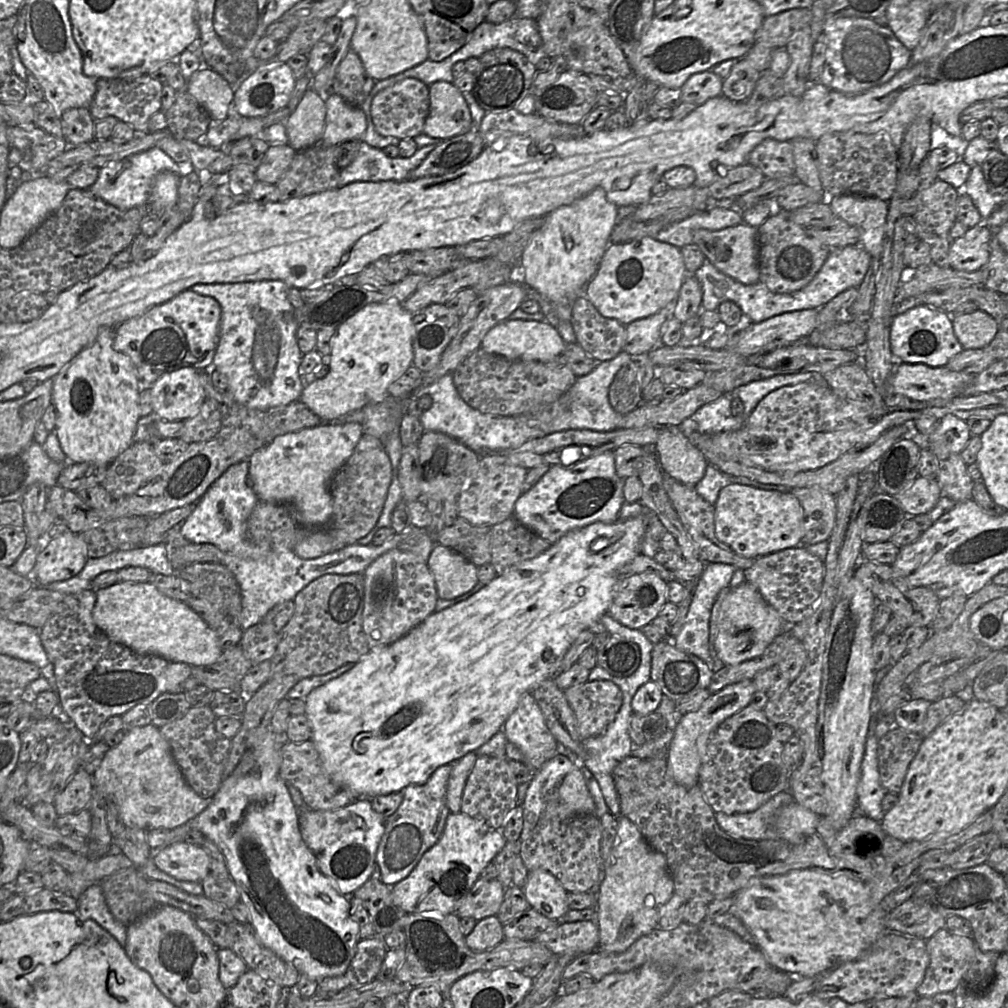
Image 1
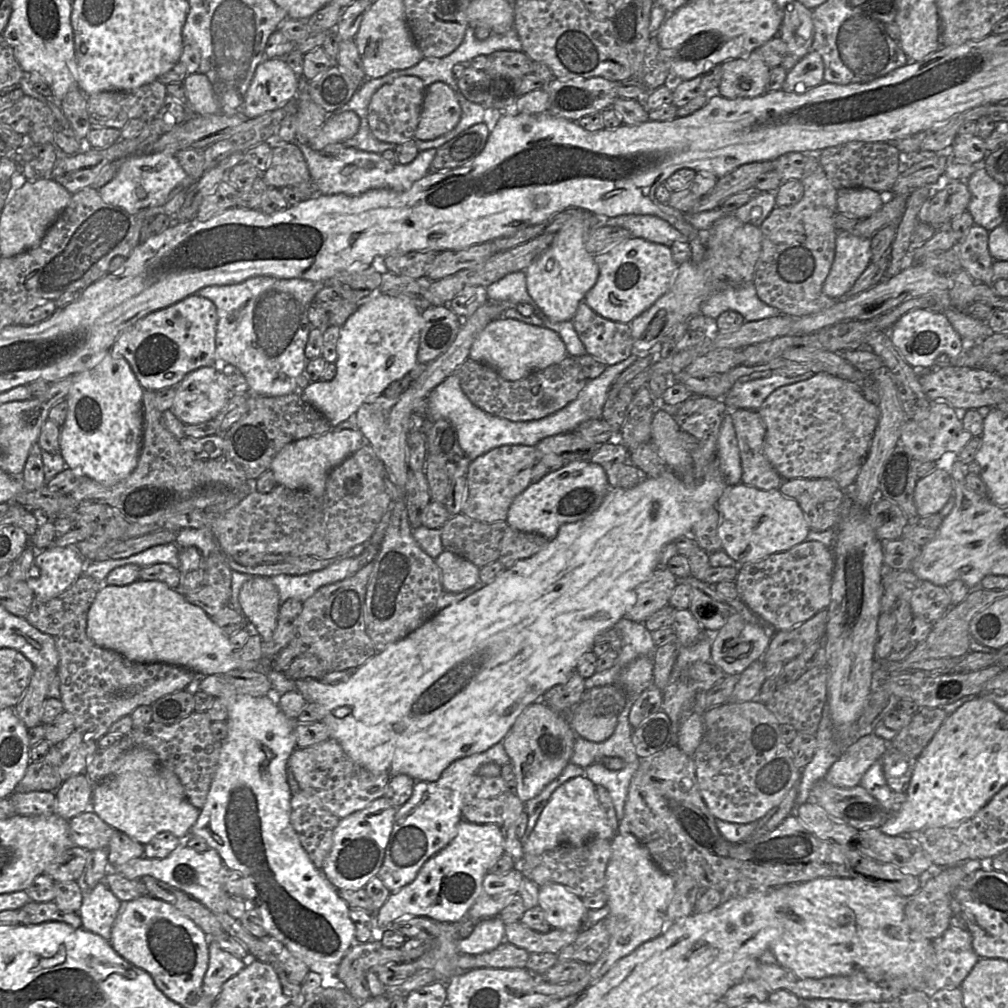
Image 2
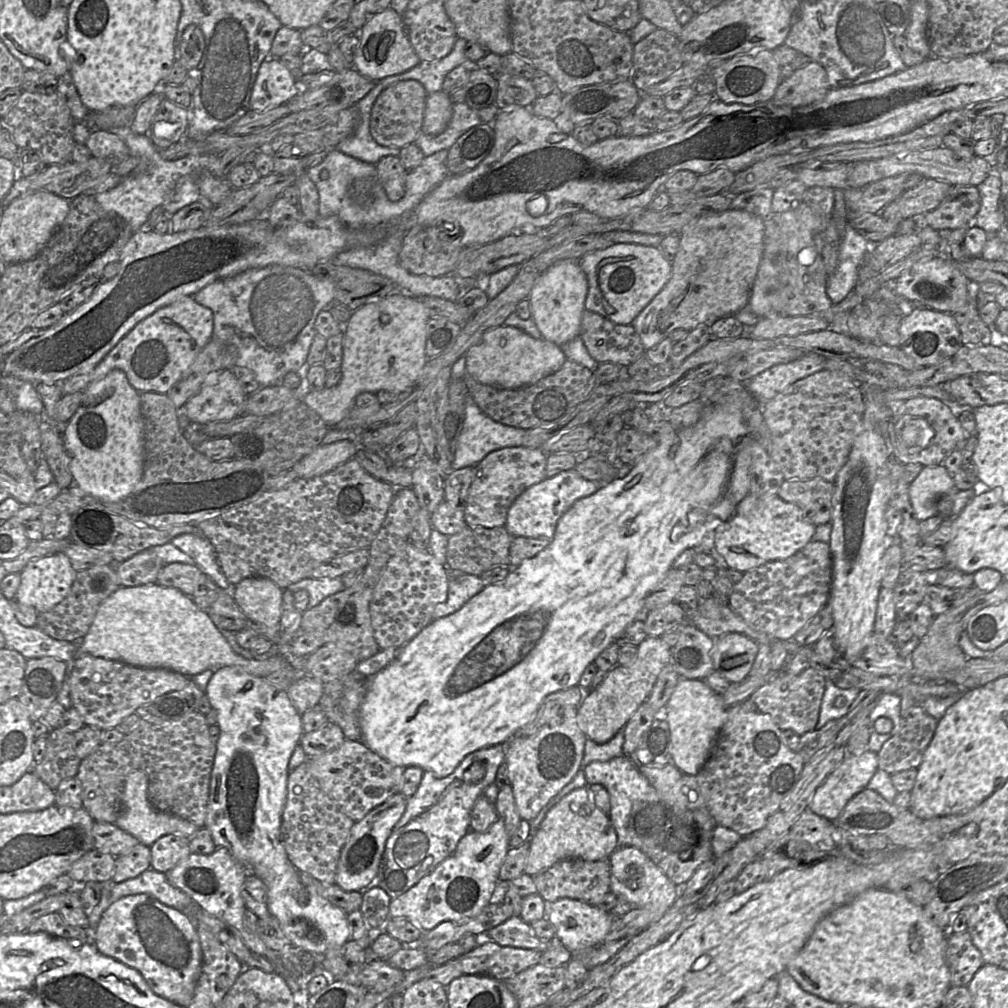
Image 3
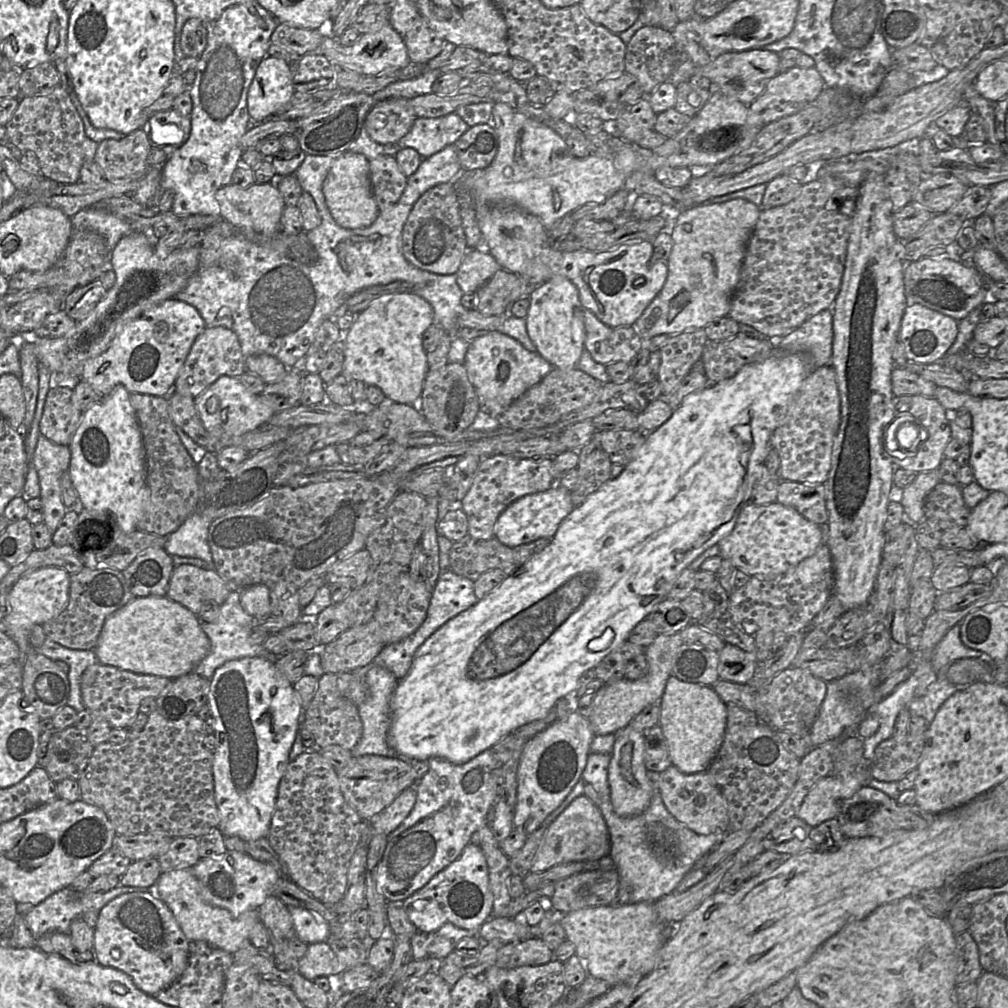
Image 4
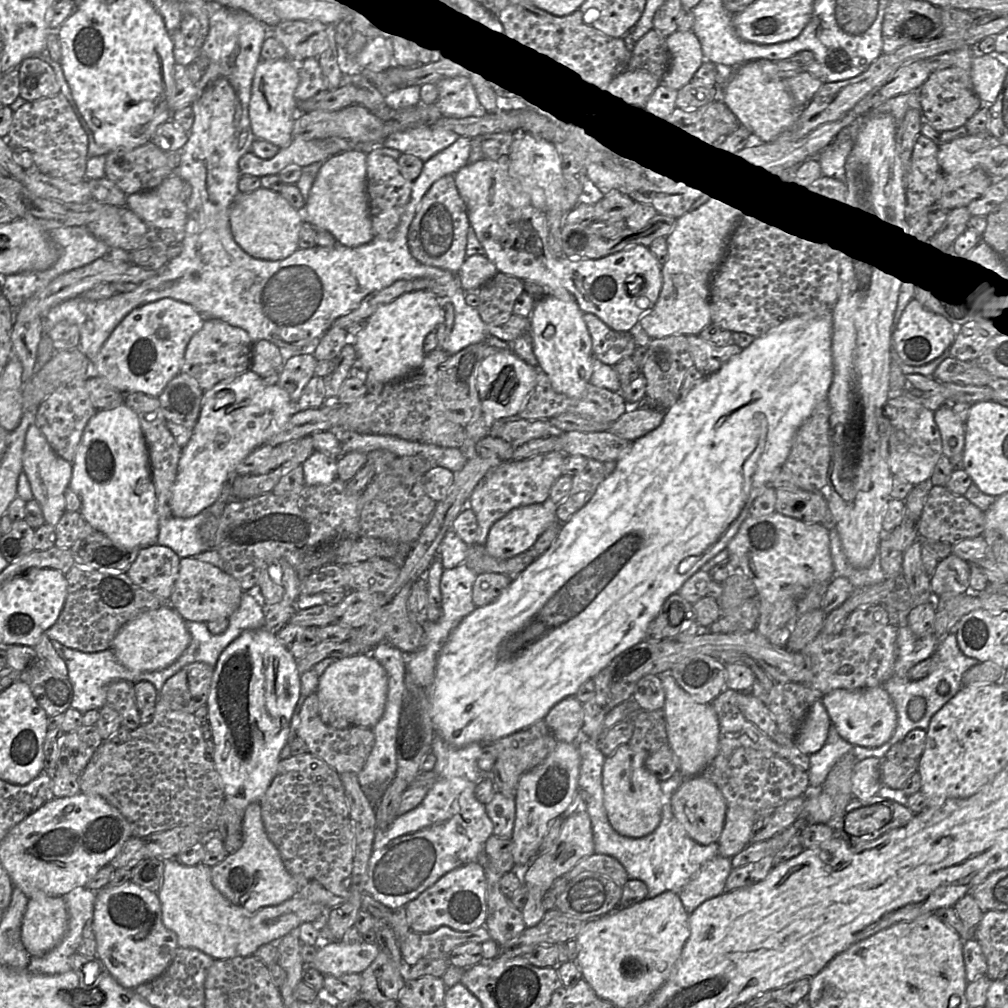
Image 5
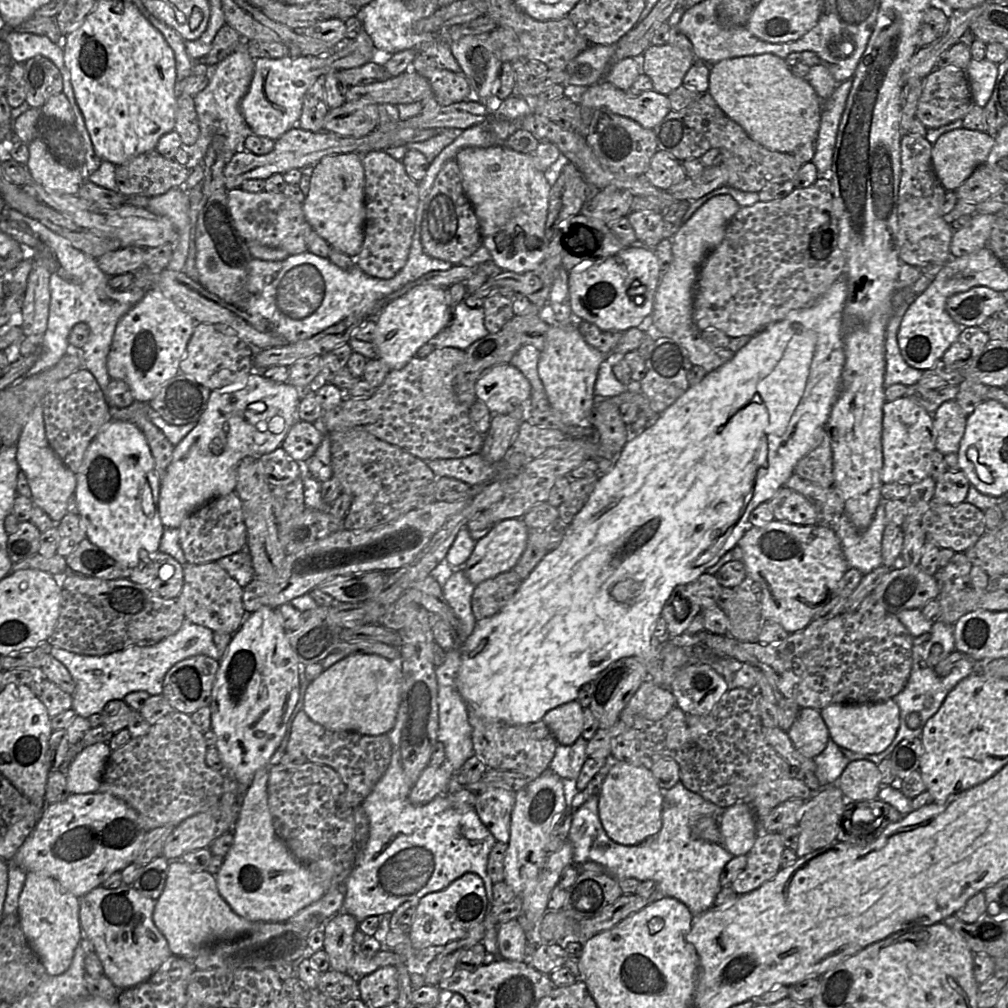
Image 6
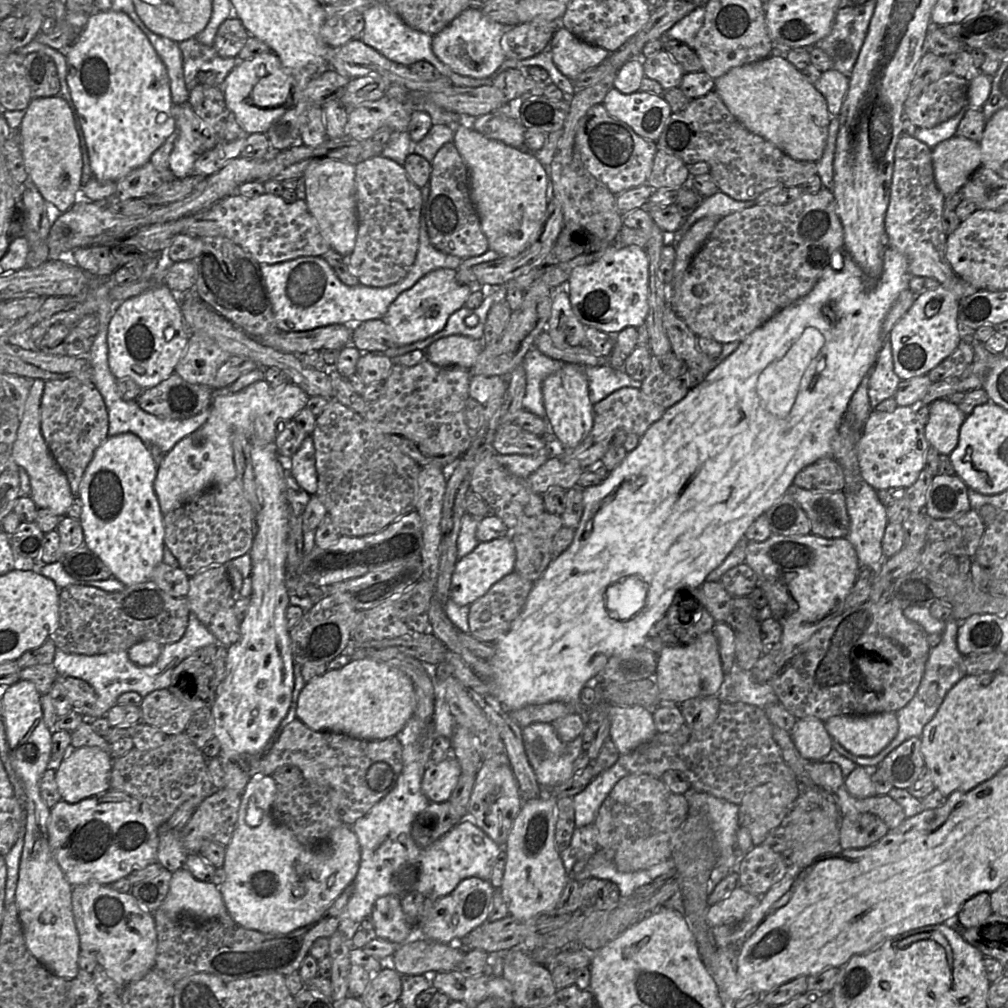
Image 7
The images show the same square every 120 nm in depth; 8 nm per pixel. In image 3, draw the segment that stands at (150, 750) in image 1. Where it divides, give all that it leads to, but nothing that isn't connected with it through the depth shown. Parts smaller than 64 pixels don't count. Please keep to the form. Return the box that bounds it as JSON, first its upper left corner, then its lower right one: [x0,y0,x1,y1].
[114,770,200,848]

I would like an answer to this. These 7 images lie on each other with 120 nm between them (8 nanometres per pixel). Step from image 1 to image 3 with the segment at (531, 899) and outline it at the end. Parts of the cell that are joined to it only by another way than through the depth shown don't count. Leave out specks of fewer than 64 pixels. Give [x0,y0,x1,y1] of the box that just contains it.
[545,898,615,953]

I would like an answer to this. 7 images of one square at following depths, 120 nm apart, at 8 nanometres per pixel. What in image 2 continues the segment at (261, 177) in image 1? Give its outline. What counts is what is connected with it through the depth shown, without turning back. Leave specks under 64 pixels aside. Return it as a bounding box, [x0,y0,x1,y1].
[261,143,312,190]

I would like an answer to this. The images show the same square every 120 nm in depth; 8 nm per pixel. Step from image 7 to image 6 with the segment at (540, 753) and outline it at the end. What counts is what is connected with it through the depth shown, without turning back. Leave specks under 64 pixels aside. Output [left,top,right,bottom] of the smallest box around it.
[549,736,588,781]

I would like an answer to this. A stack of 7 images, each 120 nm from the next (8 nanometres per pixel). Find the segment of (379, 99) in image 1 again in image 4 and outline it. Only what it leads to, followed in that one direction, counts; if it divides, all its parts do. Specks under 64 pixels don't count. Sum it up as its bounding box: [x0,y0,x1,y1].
[364,98,417,145]

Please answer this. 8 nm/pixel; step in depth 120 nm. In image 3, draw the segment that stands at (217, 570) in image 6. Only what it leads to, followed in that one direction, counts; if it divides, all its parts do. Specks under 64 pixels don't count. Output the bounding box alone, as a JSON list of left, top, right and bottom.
[157,563,207,596]

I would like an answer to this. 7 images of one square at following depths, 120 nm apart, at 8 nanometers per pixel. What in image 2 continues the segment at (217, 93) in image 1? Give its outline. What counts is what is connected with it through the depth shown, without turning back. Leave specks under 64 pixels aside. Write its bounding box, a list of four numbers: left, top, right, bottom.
[183,72,221,115]

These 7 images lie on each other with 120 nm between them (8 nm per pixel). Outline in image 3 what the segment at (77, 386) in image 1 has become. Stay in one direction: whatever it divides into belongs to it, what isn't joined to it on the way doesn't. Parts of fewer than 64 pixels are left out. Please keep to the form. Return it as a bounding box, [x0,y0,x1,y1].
[63,370,145,503]

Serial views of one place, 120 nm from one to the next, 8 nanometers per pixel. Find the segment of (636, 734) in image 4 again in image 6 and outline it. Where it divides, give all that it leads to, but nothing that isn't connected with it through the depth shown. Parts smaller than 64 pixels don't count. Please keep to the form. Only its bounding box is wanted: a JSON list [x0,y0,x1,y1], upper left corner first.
[598,761,664,845]

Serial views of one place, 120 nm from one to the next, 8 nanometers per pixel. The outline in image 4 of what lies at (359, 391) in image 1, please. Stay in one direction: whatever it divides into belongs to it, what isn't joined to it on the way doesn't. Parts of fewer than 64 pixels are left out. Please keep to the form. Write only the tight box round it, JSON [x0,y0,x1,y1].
[342,292,434,404]

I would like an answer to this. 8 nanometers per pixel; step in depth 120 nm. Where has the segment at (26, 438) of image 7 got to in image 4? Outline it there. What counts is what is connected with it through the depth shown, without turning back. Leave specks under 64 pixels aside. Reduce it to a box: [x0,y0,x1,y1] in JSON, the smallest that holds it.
[31,435,70,533]

